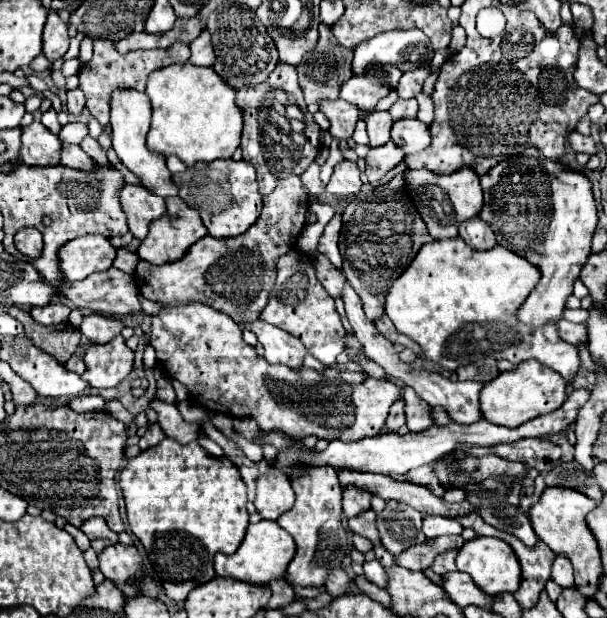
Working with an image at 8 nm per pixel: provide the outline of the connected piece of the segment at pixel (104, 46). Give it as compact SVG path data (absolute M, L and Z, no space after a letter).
M97 40L93 58L81 66L79 70L79 88L87 96L85 108L105 126L109 122L109 100L115 90L143 90L147 76L153 70L171 66L171 64L185 64L189 60L189 46L183 42L175 42L169 48L155 48L155 50L135 50L129 54L119 54L115 42Z

